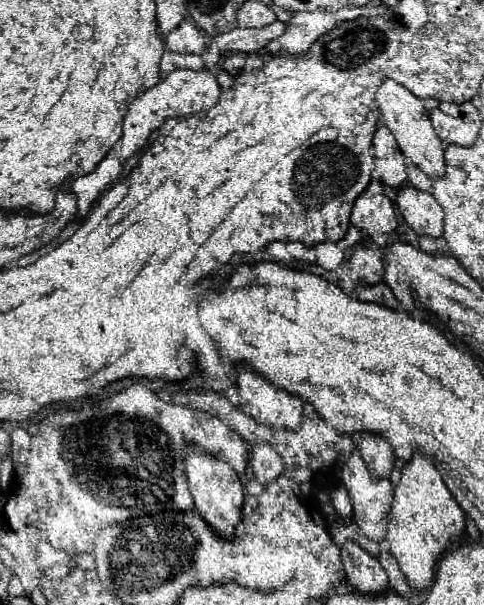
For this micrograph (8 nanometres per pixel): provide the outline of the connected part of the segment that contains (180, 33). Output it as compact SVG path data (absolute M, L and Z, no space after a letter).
M181 21L171 33L165 35L165 45L173 51L187 51L201 55L207 47L205 37L201 35L199 27L191 21Z

